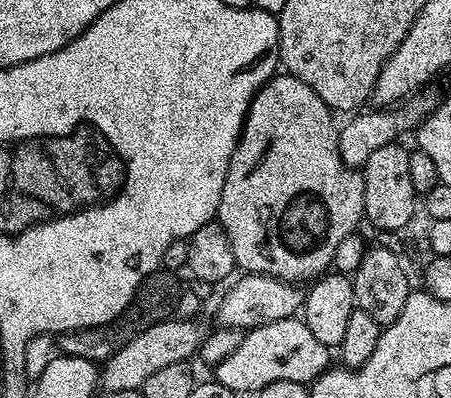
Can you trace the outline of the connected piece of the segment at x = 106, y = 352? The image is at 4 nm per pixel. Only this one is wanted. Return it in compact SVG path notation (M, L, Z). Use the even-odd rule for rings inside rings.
M164 269L151 272L137 287L133 299L127 305L127 309L119 313L119 317L115 317L107 325L95 325L87 329L64 332L59 339L60 354L83 357L98 365L104 364L105 360L112 357L119 349L123 349L127 341L139 337L143 329L151 329L151 325L159 325L164 319L174 318L177 299L183 290L182 284L177 284L177 278L174 272Z

